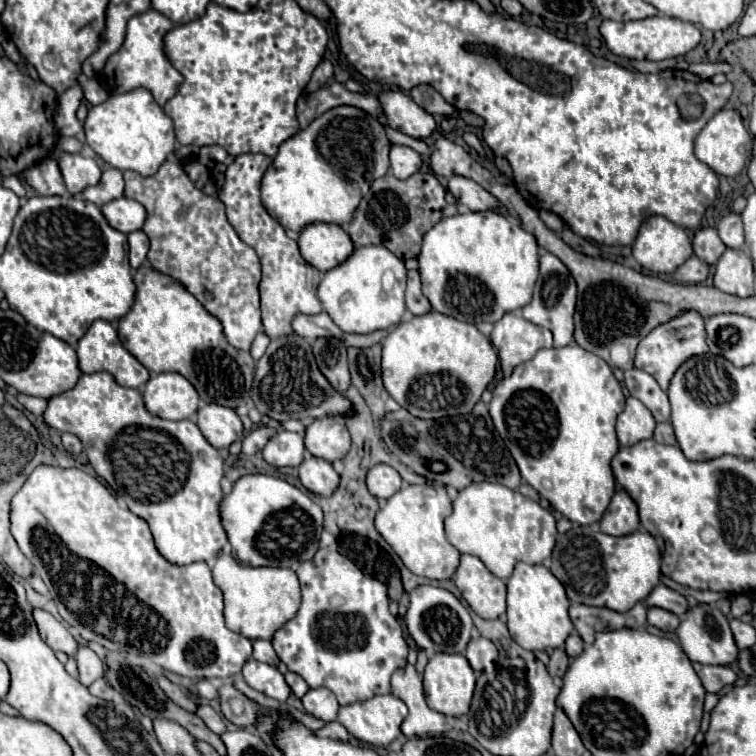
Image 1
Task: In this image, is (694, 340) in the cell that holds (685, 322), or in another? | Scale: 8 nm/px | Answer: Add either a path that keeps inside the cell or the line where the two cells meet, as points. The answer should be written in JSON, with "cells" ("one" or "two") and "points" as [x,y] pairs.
{"cells":"one","points":[[697,322],[698,339]]}

